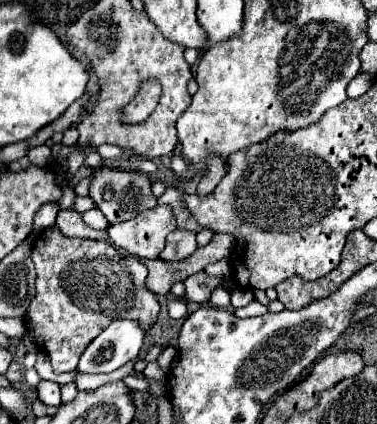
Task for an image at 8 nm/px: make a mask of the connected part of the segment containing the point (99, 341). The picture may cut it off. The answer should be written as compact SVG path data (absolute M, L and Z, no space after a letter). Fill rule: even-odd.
M113 320L83 352L77 370L91 374L105 374L121 368L139 356L145 330L137 320Z

